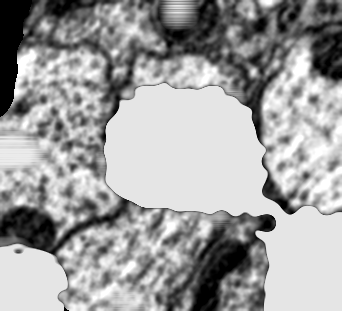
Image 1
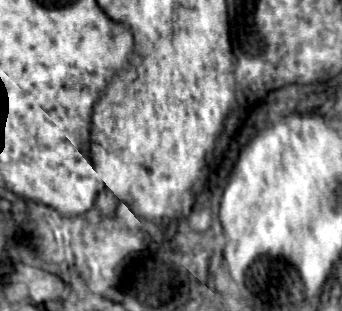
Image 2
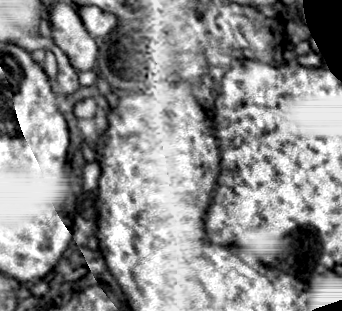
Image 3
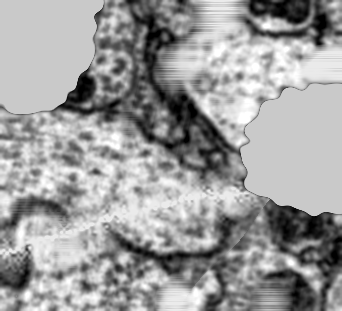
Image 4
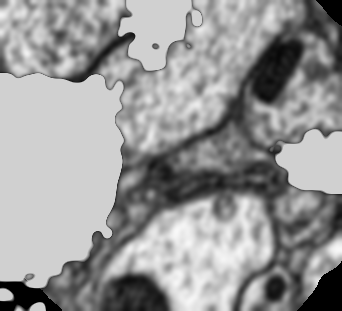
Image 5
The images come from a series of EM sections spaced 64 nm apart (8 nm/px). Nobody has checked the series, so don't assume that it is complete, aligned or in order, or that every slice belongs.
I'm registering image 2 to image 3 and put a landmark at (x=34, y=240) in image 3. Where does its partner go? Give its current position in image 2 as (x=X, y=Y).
(x=293, y=156)

